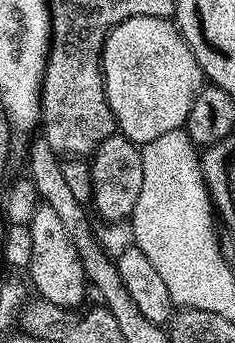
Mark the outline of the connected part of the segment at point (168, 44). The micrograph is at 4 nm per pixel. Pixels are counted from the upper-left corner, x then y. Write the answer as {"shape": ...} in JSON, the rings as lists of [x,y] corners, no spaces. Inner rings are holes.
{"shape":[[[136,16],[115,25],[101,51],[101,73],[116,127],[138,146],[159,138],[159,134],[184,129],[191,102],[203,87],[199,62],[169,18]]]}

